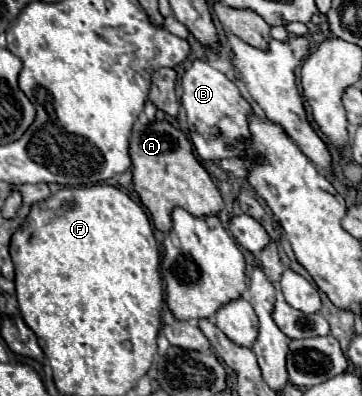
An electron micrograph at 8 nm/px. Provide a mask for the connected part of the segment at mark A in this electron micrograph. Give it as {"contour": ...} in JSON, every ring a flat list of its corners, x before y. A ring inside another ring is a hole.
{"contour":[[139,118,135,122,129,152,133,160,133,186,143,206,151,212,155,228,161,232,171,230,173,208,183,208,197,218,219,214,223,210,223,198,207,170,193,156,193,146,187,136,165,120,149,124,145,124,145,120,147,118]]}

